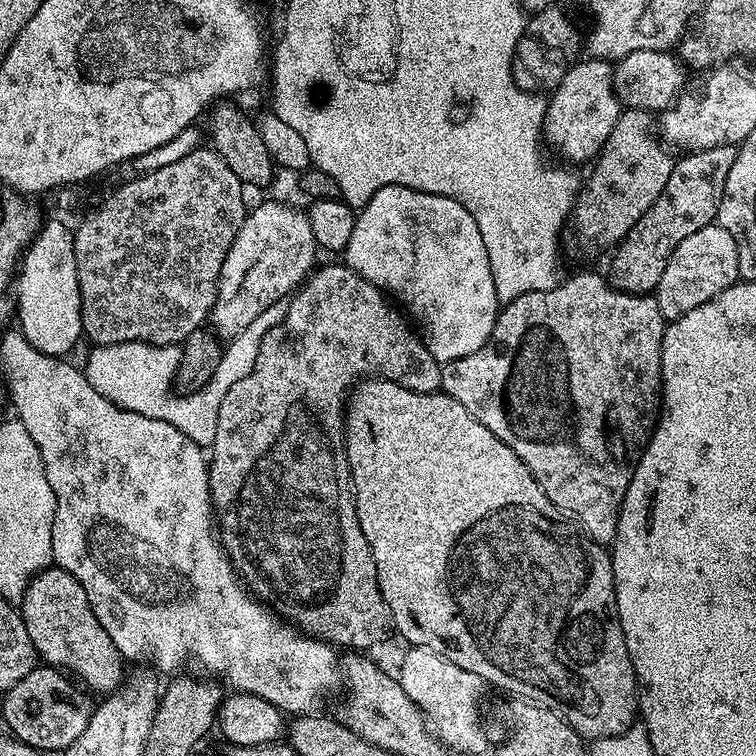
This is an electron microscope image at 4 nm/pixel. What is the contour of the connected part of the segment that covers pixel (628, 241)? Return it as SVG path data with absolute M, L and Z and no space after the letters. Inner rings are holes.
M719 144L701 152L690 152L673 163L670 180L662 190L662 194L634 222L634 226L615 245L612 265L606 271L606 279L619 292L629 292L635 296L647 296L655 293L658 282L662 282L662 270L666 270L666 262L670 262L670 254L694 230L702 230L717 219L720 201L724 199L724 183L730 174L730 166L734 166L736 148L731 144Z

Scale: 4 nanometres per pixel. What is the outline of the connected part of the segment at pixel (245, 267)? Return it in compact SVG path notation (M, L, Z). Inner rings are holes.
M265 198L253 212L251 209L245 215L242 226L222 262L220 277L216 279L214 285L216 301L211 301L210 304L210 328L221 341L231 342L236 336L242 334L242 330L246 329L246 326L249 326L258 314L262 314L268 306L279 299L291 297L294 289L309 279L313 271L311 270L312 263L318 255L314 230L308 221L307 211L300 209L299 212L298 209L292 207L296 206Z

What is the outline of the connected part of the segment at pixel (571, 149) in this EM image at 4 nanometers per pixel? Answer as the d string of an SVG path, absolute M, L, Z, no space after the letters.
M581 59L547 97L542 136L547 147L549 144L561 156L557 156L561 161L573 165L583 160L595 161L606 138L610 138L610 130L614 130L614 122L618 122L622 111L620 100L612 89L612 70L613 65L607 60Z

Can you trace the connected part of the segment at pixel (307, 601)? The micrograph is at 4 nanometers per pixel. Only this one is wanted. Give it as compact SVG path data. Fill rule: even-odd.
M347 263L328 264L321 270L320 276L315 276L313 275L291 297L285 320L280 325L274 326L261 341L261 349L258 350L253 372L230 386L228 393L225 394L217 418L217 434L210 445L208 481L212 491L212 507L218 521L220 543L223 544L224 552L235 568L236 575L246 585L249 593L261 604L268 605L277 616L295 625L301 633L314 636L333 646L345 644L348 650L368 650L364 648L372 648L375 644L383 642L384 635L390 632L390 621L388 607L378 586L378 574L372 551L366 542L366 534L362 534L362 526L358 522L356 498L352 491L352 472L348 469L348 455L344 453L346 397L361 377L393 380L415 392L435 392L440 388L442 364L432 357L423 339L413 329L413 333L408 329L409 321L403 315L400 317L387 304L389 301L385 293L374 287L366 278L358 276Z

